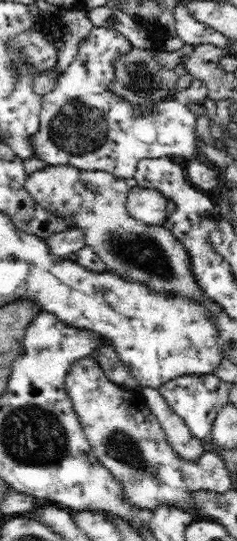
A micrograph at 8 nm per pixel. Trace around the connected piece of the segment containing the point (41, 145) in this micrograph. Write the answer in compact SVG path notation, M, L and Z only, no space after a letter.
M93 27L83 38L78 52L69 67L59 76L54 91L42 95L41 127L33 137L35 154L49 166L71 166L85 171L106 171L120 181L131 177L137 171L138 163L143 159L159 157L181 157L187 162L204 158L197 146L195 114L176 100L154 101L143 112L141 104L133 104L126 97L112 91L111 85L117 79L117 59L125 57L133 49L131 42L117 30Z

